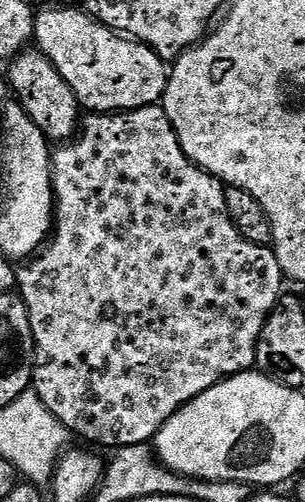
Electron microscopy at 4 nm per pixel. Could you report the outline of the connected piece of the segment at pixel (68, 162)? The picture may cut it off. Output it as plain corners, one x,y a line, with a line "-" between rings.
161,105
135,111
87,114
81,120
77,136
53,152
50,172
54,182
54,230
42,250
23,262
16,271
16,291
28,309
34,338
32,390
71,436
79,435
90,443
99,443
109,449
150,443
188,401
200,397
200,393
212,389
223,379
230,379
255,366
260,333
284,294
282,270
269,246
249,243
234,228
230,207
226,204
227,188
215,175
209,175
186,156
172,121
168,121

